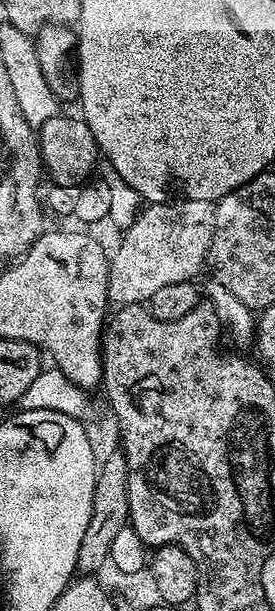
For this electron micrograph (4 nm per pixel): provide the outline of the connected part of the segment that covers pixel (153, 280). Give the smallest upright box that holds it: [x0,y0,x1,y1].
[109,200,215,307]

